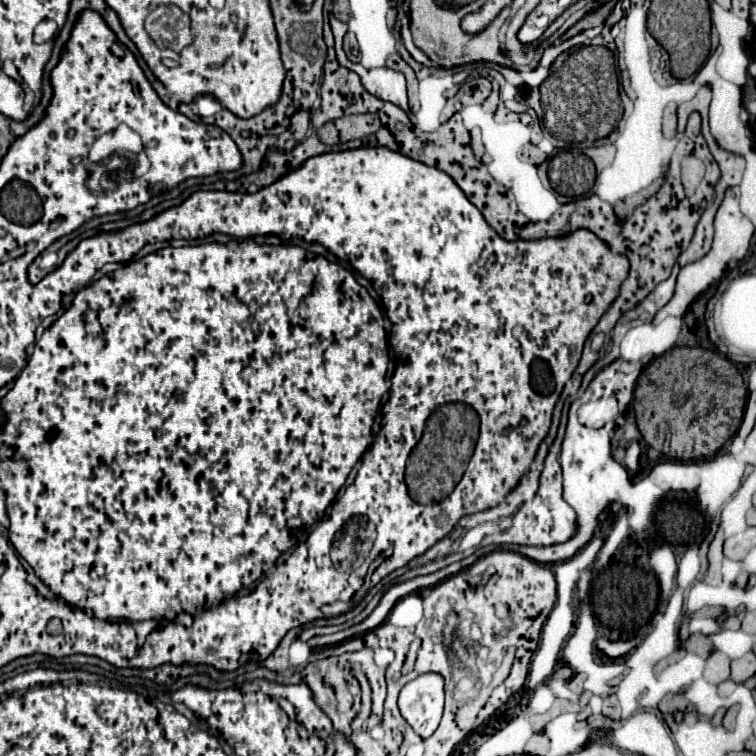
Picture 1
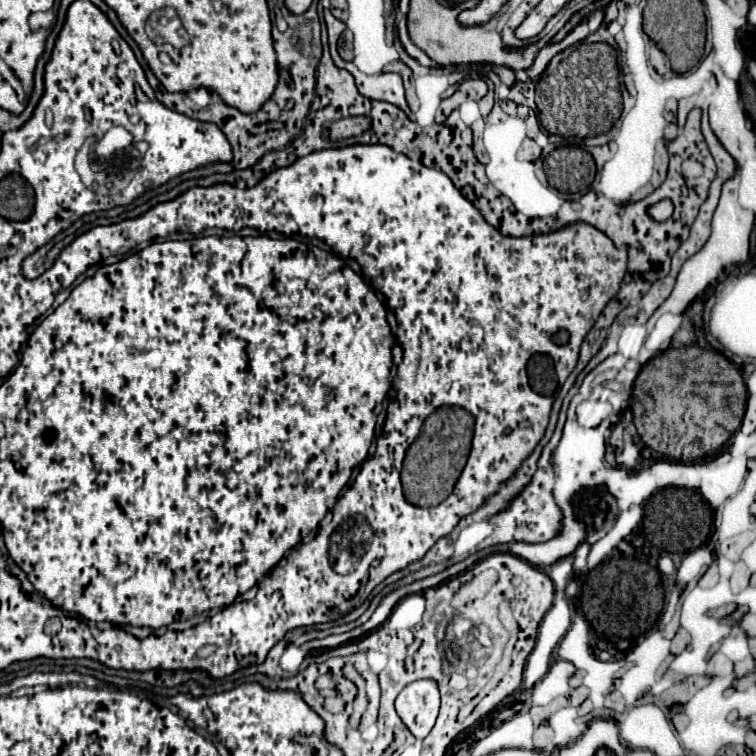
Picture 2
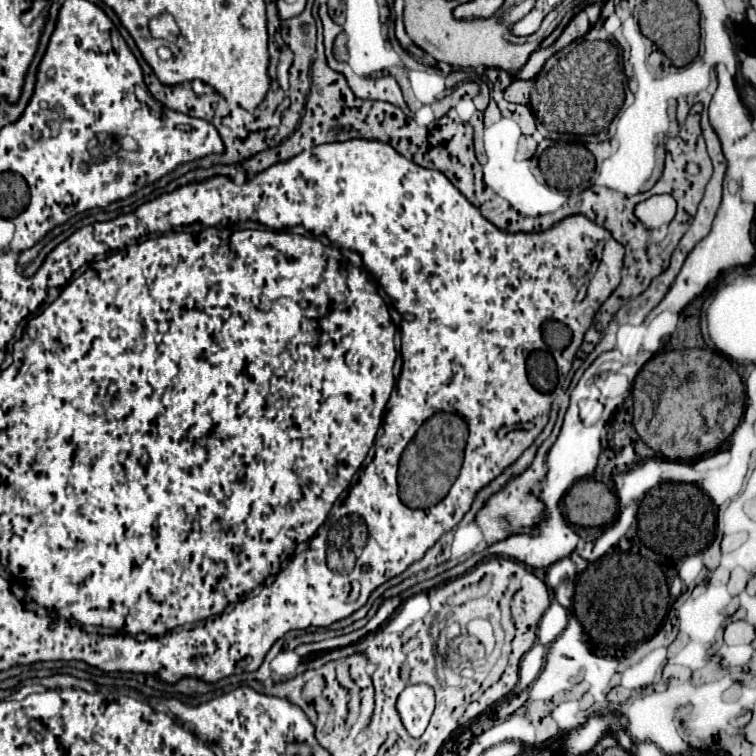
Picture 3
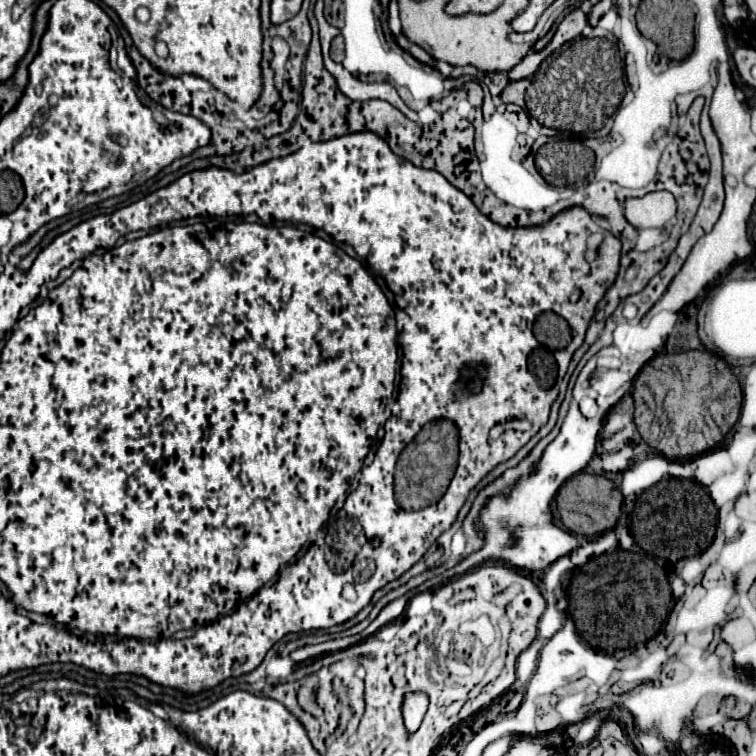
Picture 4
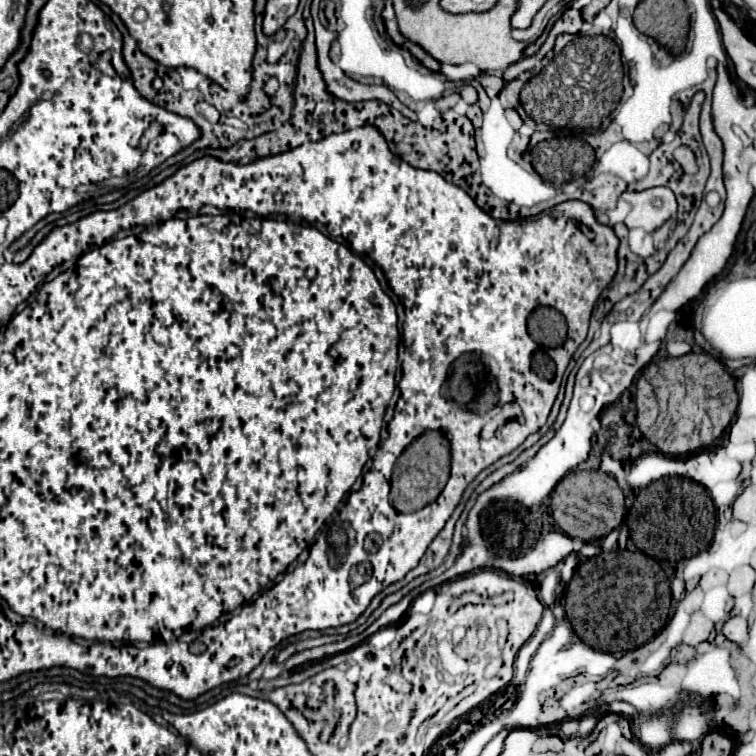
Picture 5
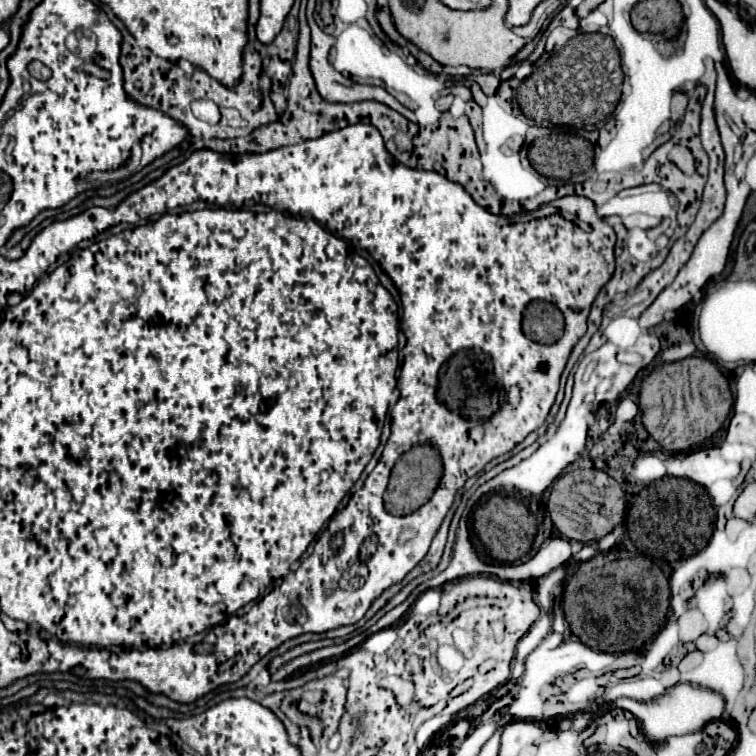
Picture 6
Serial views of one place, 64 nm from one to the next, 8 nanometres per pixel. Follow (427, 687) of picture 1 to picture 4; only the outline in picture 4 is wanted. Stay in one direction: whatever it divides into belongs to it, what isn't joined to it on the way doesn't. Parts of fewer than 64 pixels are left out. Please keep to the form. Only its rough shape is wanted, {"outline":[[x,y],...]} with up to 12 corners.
{"outline":[[408,694],[402,714],[408,732],[418,730],[428,708],[426,694]]}

